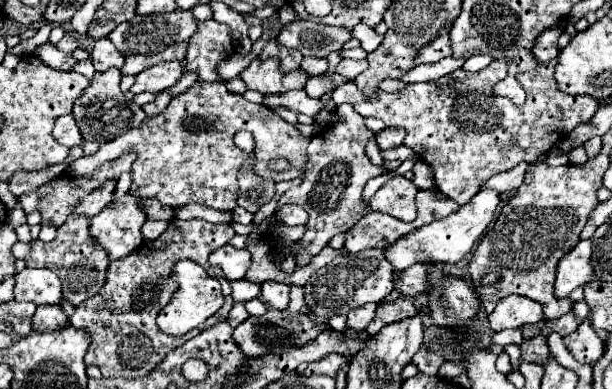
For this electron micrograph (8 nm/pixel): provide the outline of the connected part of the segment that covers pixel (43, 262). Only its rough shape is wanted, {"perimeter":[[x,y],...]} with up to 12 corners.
{"perimeter":[[69,215],[55,241],[35,241],[27,267],[51,269],[79,305],[105,285],[107,251],[91,221]]}

